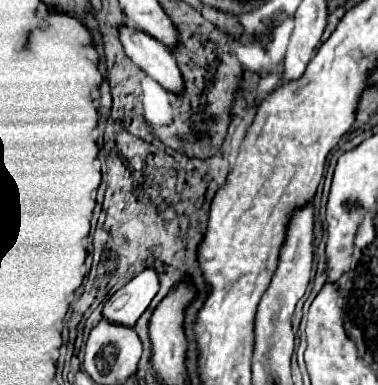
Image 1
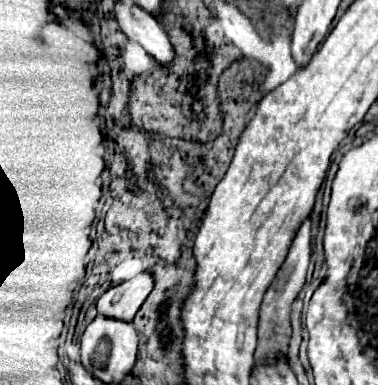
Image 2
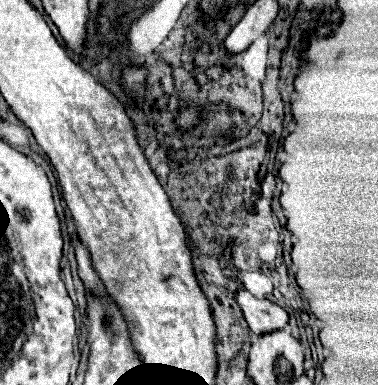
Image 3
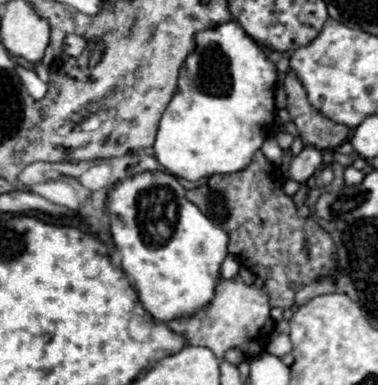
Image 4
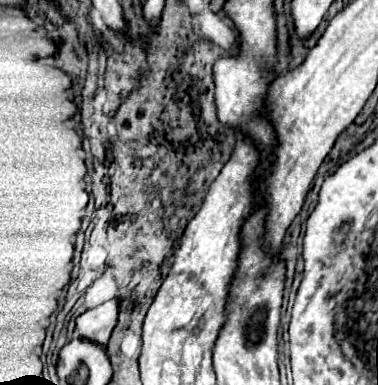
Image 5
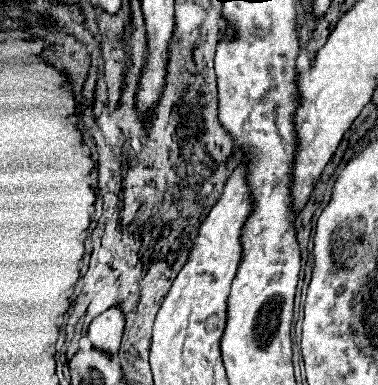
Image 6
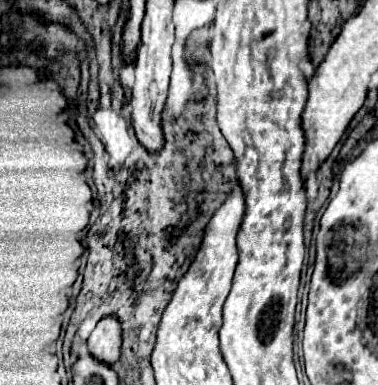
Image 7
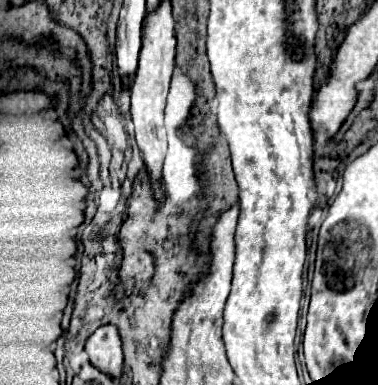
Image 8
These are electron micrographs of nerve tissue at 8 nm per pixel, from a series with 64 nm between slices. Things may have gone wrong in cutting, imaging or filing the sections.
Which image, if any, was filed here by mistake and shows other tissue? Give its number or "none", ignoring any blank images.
4

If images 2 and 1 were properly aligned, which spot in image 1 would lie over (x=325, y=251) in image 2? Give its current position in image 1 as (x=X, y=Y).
(x=322, y=256)

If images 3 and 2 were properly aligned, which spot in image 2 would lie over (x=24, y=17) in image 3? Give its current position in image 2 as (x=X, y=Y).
(x=361, y=13)

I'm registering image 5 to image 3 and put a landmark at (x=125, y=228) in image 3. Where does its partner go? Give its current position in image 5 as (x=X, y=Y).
(x=242, y=232)

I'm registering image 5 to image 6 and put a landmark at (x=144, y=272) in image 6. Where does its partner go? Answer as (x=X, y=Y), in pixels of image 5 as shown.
(x=133, y=274)

